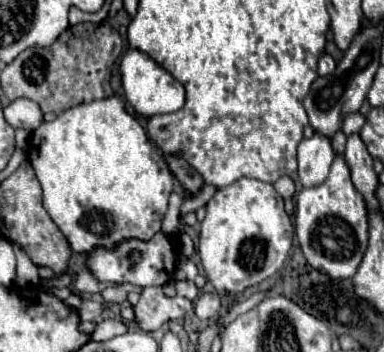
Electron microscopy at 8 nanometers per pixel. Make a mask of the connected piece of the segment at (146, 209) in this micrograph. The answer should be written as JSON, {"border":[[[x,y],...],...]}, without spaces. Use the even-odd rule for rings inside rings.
{"border":[[[120,95],[70,107],[54,121],[42,123],[30,141],[40,141],[28,157],[44,191],[44,209],[74,251],[90,253],[96,245],[114,247],[130,237],[150,239],[160,229],[172,193],[172,173],[162,151],[148,139],[138,119],[126,111]]]}

